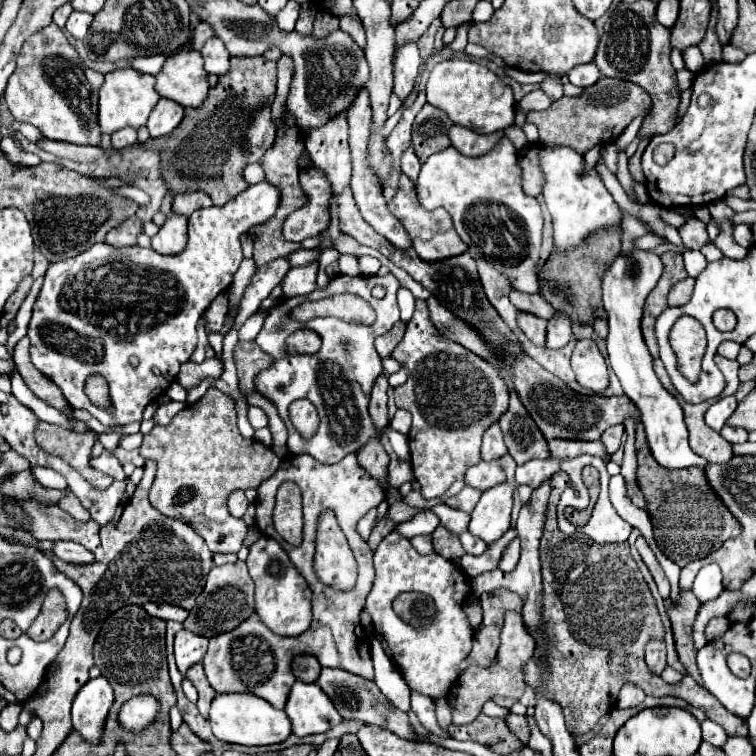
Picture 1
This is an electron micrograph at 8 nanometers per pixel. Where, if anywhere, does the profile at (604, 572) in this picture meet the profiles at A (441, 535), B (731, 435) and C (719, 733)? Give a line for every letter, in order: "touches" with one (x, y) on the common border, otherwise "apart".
A: apart
B: apart
C: touches (718, 724)

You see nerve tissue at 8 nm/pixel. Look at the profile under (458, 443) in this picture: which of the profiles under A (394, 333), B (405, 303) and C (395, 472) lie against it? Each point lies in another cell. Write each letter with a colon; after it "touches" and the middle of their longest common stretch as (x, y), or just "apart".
A: touches (400, 340)
B: touches (413, 311)
C: touches (412, 468)

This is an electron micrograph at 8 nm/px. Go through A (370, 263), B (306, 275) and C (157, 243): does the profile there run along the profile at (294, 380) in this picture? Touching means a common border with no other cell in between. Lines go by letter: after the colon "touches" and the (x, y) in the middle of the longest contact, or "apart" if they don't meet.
A: touches (368, 275)
B: touches (301, 295)
C: apart

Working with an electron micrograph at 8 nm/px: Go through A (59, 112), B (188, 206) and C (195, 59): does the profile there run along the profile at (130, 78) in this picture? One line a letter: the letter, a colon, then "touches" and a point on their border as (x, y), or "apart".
A: touches (97, 105)
B: apart
C: touches (154, 87)

